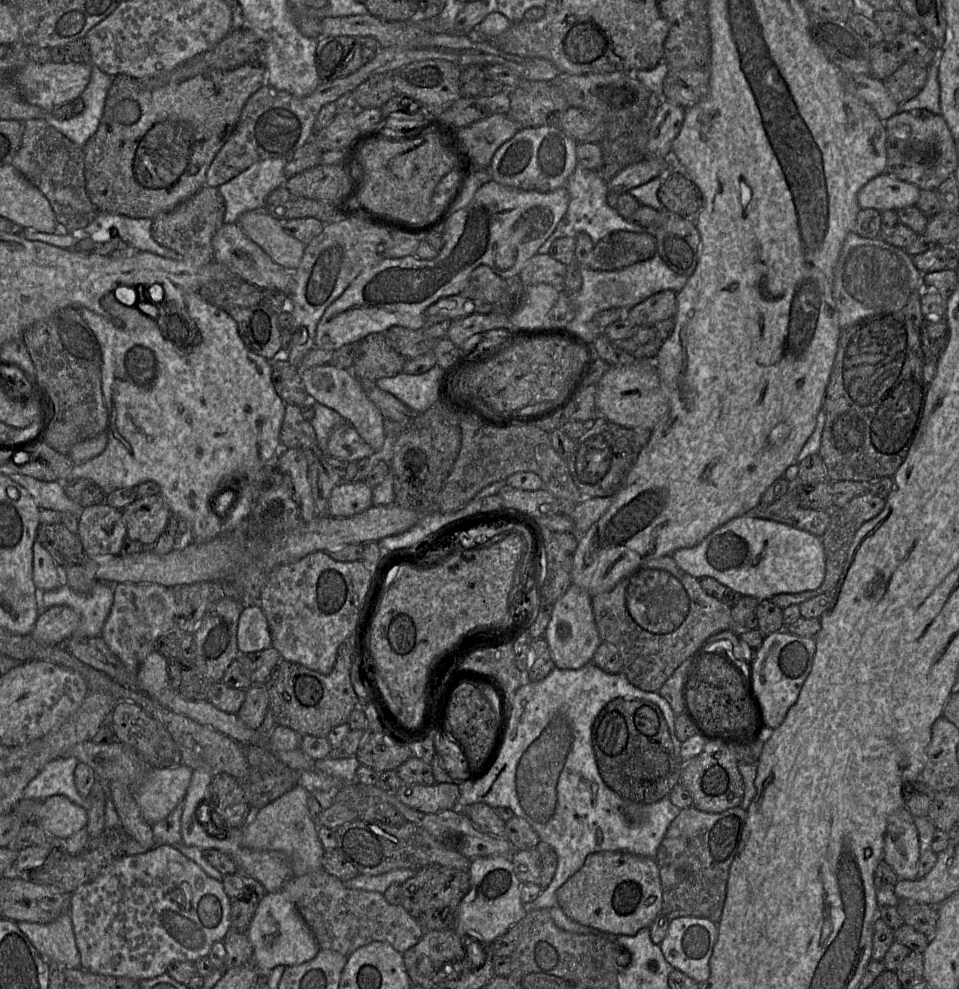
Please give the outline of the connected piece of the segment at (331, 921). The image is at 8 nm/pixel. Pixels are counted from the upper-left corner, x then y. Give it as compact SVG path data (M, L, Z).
M324 869L302 876L292 876L280 890L297 908L313 933L319 949L329 949L348 956L375 941L388 942L405 953L424 935L423 928L402 905L392 905L379 892L349 889L344 882Z

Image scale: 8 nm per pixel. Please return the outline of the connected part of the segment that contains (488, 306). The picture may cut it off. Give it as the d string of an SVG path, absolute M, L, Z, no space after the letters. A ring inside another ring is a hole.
M462 295L443 297L429 306L426 317L443 316L451 320L456 318L492 312L492 304L481 300L473 300Z

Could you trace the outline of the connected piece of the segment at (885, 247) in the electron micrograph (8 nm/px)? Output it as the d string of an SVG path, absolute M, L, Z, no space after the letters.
M850 231L844 241L838 261L834 268L833 297L838 312L838 323L841 328L847 329L864 319L882 314L902 311L909 297L922 290L923 274L913 264L912 257L903 249L877 238L861 237L854 231Z

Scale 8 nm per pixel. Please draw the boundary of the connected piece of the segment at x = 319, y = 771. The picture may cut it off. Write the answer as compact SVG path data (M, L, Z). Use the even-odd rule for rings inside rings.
M356 756L348 759L325 758L315 761L315 771L300 771L299 784L316 798L323 810L329 808L334 801L334 791L345 783L357 782L356 771L360 763Z

